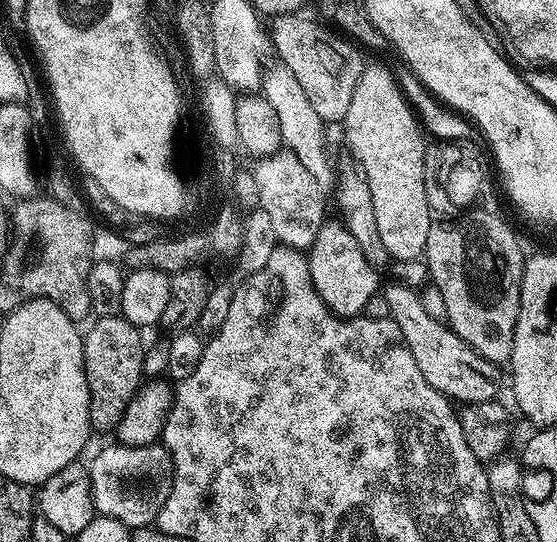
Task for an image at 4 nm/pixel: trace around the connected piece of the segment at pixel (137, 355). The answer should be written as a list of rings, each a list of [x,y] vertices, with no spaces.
[[[121,315],[100,317],[92,322],[83,333],[85,375],[89,383],[89,419],[92,430],[113,431],[121,423],[121,415],[125,415],[125,407],[129,407],[129,399],[133,399],[133,395],[145,380],[144,334]]]

